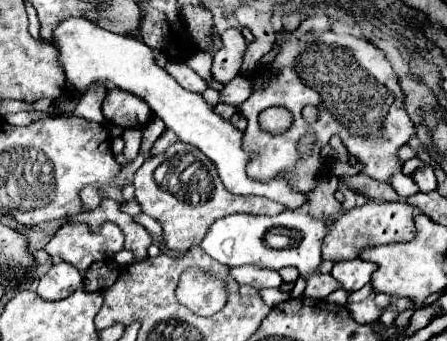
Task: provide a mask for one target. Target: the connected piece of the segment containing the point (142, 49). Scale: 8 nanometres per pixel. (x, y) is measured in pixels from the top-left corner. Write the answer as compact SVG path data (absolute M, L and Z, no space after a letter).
M68 18L54 30L54 46L58 48L58 62L66 72L66 82L74 92L86 90L96 80L106 80L110 86L118 86L126 92L132 92L146 100L152 112L166 124L166 128L174 130L182 142L194 144L202 150L218 168L218 176L226 190L238 196L266 196L274 202L284 204L290 210L300 210L308 204L308 196L292 188L290 180L284 174L268 182L254 180L246 174L246 166L250 162L250 152L242 148L244 132L238 130L230 120L224 120L214 112L200 94L184 90L164 68L156 66L154 50L144 42L114 34L110 30L100 28L98 24L86 18Z

